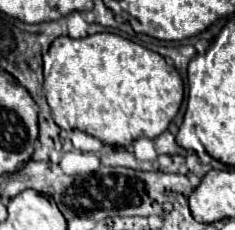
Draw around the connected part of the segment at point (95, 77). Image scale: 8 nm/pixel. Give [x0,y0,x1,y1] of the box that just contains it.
[43,32,184,146]

